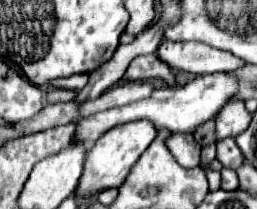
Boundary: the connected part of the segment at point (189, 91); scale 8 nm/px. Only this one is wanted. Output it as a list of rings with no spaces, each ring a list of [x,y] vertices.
[[[232,73],[200,75],[194,81],[186,83],[184,87],[178,87],[178,89],[162,87],[162,89],[156,89],[150,99],[142,99],[142,101],[130,103],[124,107],[116,107],[116,109],[108,109],[108,111],[90,115],[86,119],[78,119],[78,129],[76,129],[74,141],[82,139],[82,143],[94,143],[102,133],[106,133],[114,125],[128,123],[134,119],[150,119],[156,125],[156,129],[170,129],[176,133],[194,135],[196,127],[214,119],[220,113],[220,109],[224,107],[224,103],[228,103],[228,99],[232,99],[236,95],[236,91],[238,91],[238,79]]]

